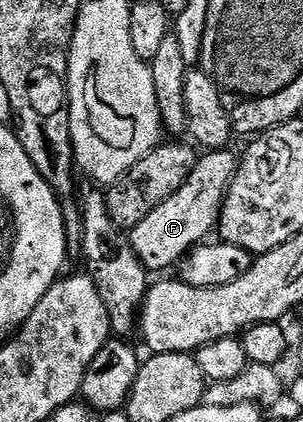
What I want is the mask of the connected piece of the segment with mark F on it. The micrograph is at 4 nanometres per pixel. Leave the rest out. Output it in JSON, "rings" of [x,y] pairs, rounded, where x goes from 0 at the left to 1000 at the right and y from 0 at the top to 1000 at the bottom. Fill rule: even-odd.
{"rings":[[[683,358],[667,367],[670,374],[660,370],[640,384],[644,403],[614,412],[604,441],[429,545],[426,569],[439,595],[502,649],[535,649],[535,637],[558,635],[574,618],[601,621],[647,583],[680,573],[693,564],[683,559],[713,540],[749,441],[776,415],[782,372],[762,358]]]}

